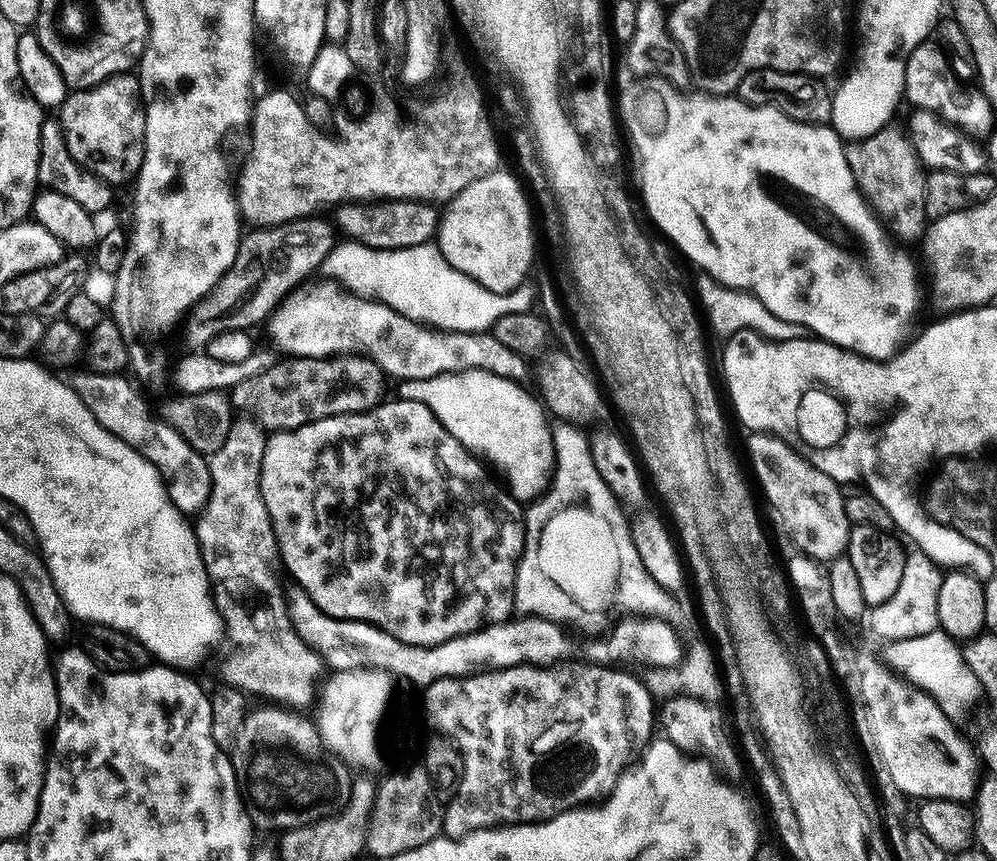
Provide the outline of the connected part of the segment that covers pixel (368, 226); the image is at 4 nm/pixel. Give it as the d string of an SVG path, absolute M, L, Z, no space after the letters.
M373 200L371 202L343 202L335 205L337 229L344 231L343 235L349 240L358 242L362 246L370 246L378 250L394 250L406 246L418 246L429 243L435 237L438 227L438 212L431 203L423 200Z

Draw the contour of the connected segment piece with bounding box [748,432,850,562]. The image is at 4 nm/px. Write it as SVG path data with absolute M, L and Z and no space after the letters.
M752 432L748 440L748 456L756 471L756 480L770 507L784 523L788 536L799 551L810 559L831 562L843 557L848 546L850 521L844 505L841 485L818 470L805 456L795 452L786 441L766 432Z

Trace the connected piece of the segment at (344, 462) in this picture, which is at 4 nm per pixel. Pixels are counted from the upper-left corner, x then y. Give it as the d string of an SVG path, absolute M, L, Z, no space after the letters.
M388 398L377 404L369 412L351 412L345 416L331 416L330 418L315 420L306 426L298 426L294 430L271 433L266 442L266 450L262 454L260 485L262 486L262 498L266 502L266 510L270 514L270 522L276 535L276 550L279 563L284 563L285 570L296 579L293 581L295 581L299 588L306 590L306 594L310 594L310 598L314 602L314 606L318 606L318 610L322 610L334 618L361 620L367 624L373 624L373 626L382 629L386 634L398 638L403 644L413 644L414 646L425 648L426 646L441 644L455 636L465 636L468 632L477 632L480 628L485 628L488 624L503 624L505 620L513 615L516 607L516 571L520 565L520 555L524 553L525 509L522 507L521 501L515 500L512 497L511 491L507 487L501 486L499 488L492 481L491 475L493 476L493 473L473 453L464 448L462 442L458 442L458 438L451 436L446 430L446 426L442 426L442 422L438 422L438 418L434 418L434 414L425 404L407 398L401 398L401 400L391 400L391 398Z

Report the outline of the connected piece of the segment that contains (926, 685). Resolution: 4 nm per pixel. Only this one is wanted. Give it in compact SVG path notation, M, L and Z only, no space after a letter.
M940 629L919 635L918 638L889 641L884 648L883 663L909 684L935 699L936 704L954 722L960 722L978 698L981 699L980 683L966 663L961 647Z

